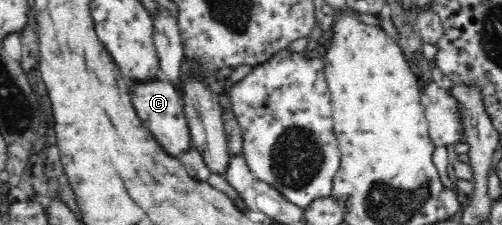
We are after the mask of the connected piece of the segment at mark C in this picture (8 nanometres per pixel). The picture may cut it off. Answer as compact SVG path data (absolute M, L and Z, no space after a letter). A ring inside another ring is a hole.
M158 79L150 81L129 82L130 98L138 117L158 140L164 151L174 157L179 157L190 149L191 137L188 131L188 122L185 116L185 103L181 99L181 93L172 83L162 82Z

